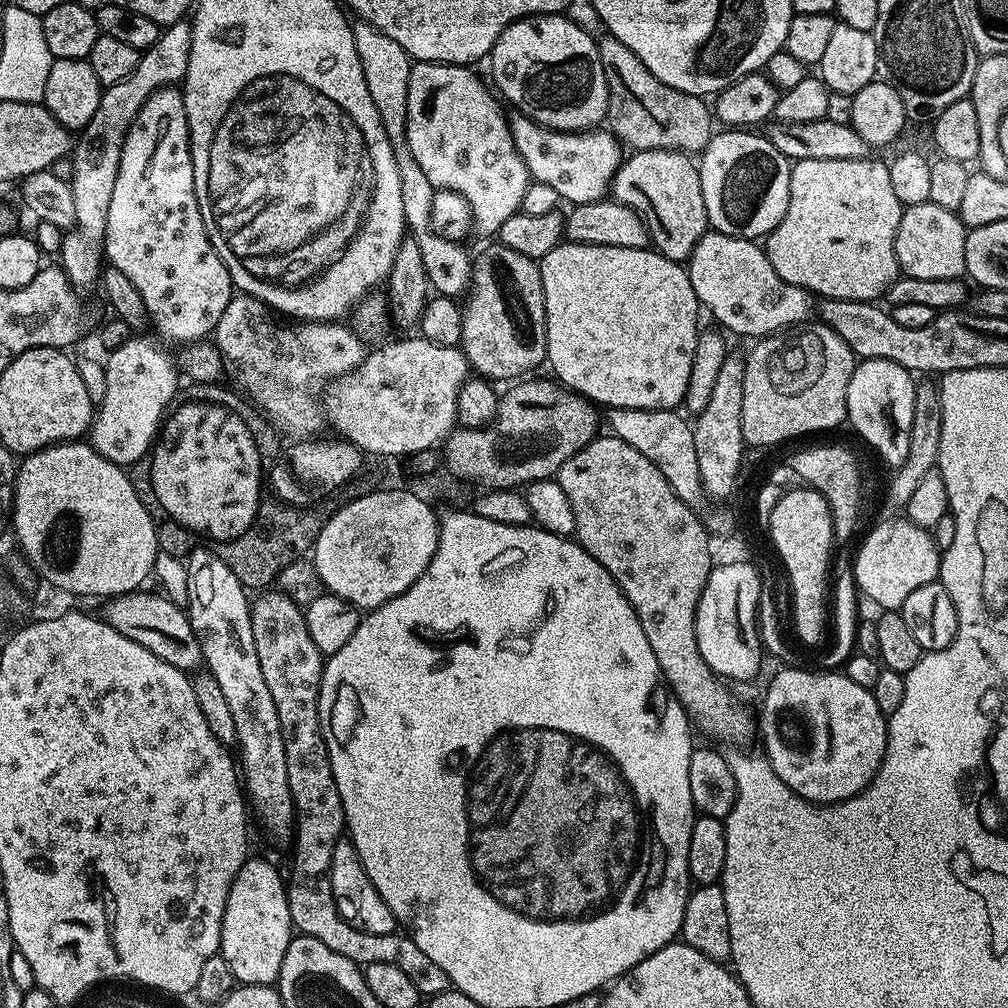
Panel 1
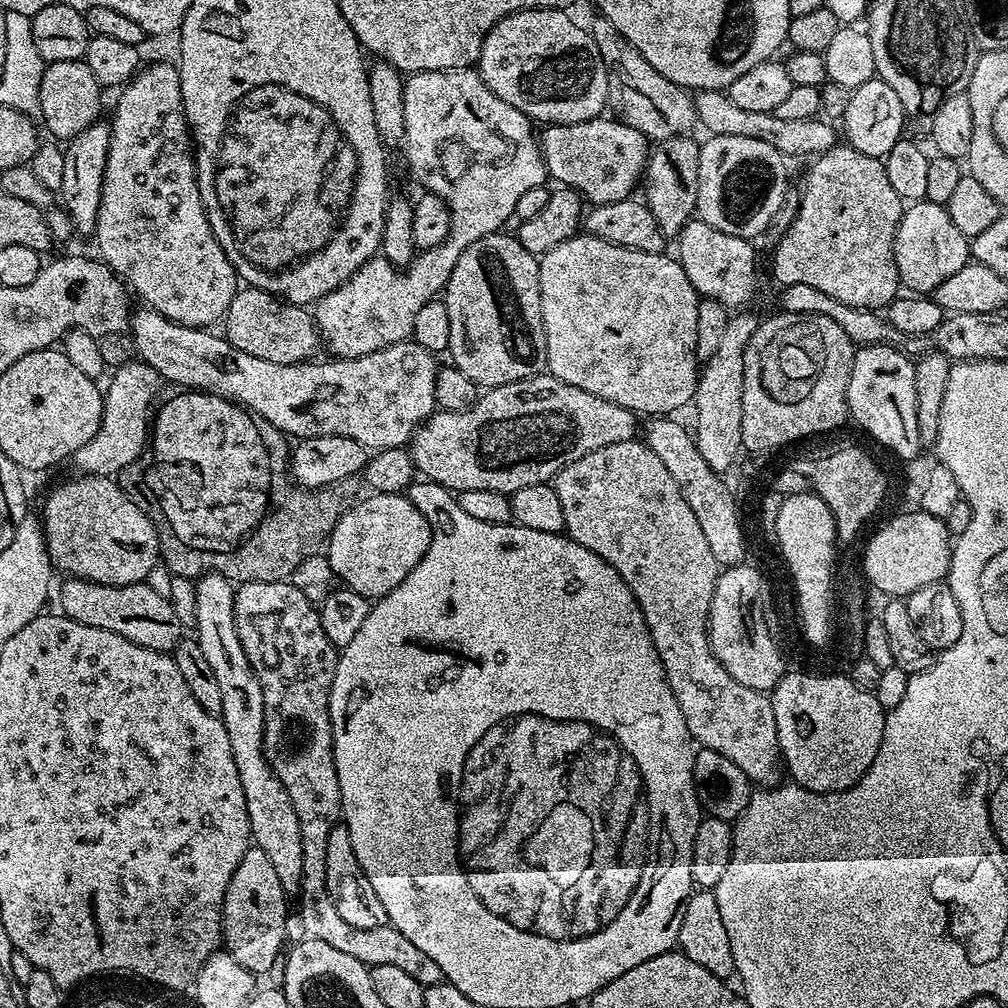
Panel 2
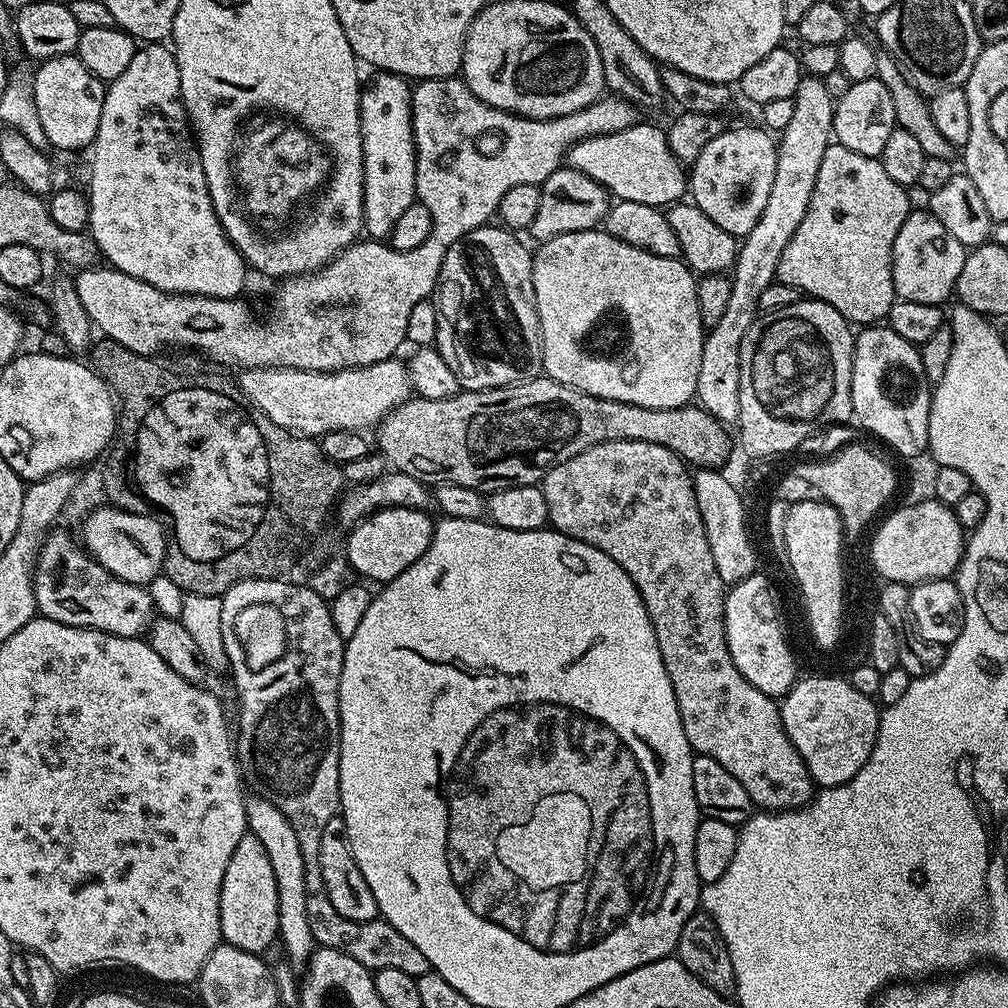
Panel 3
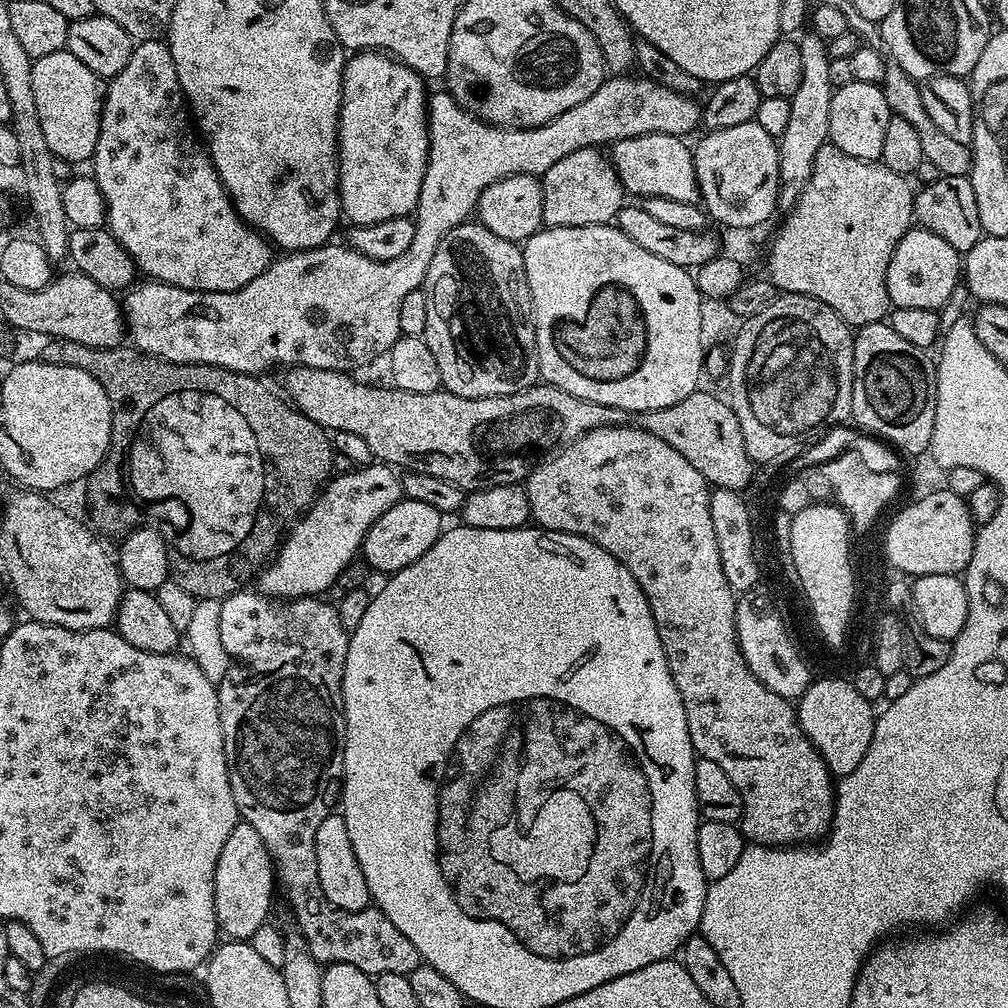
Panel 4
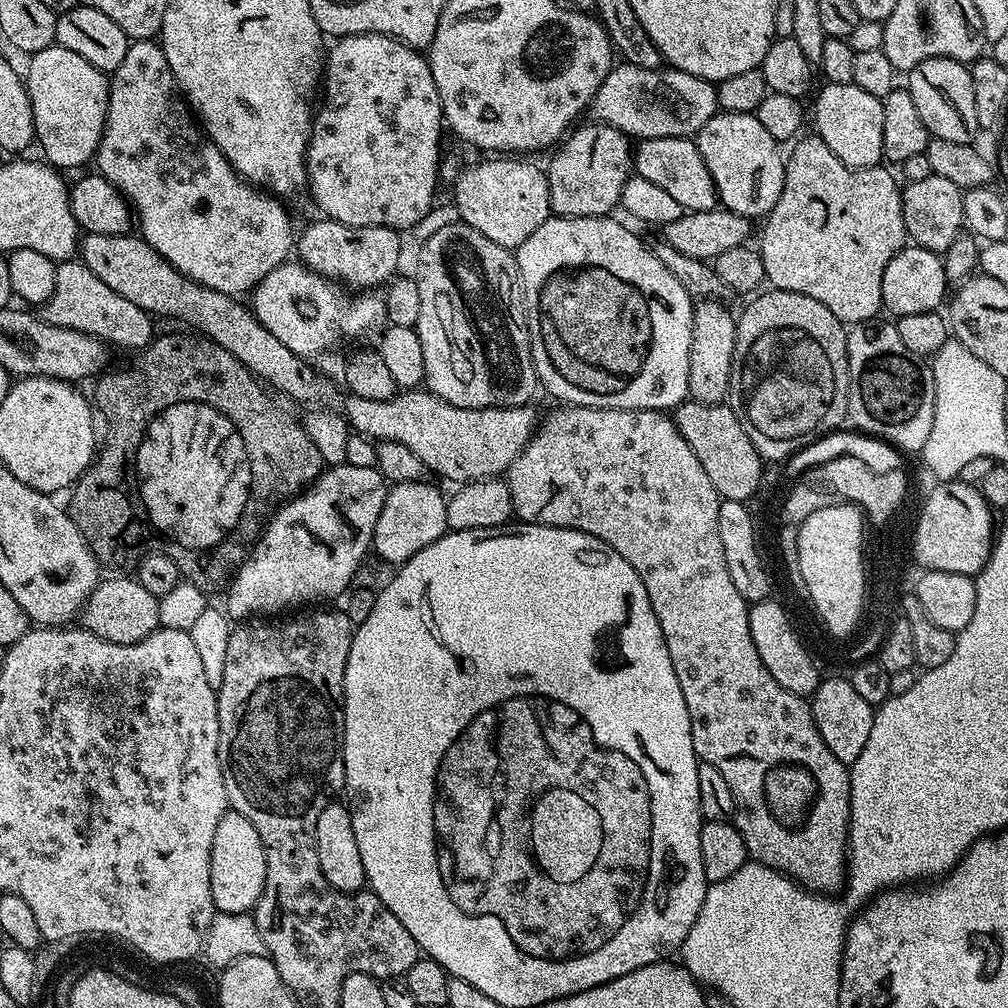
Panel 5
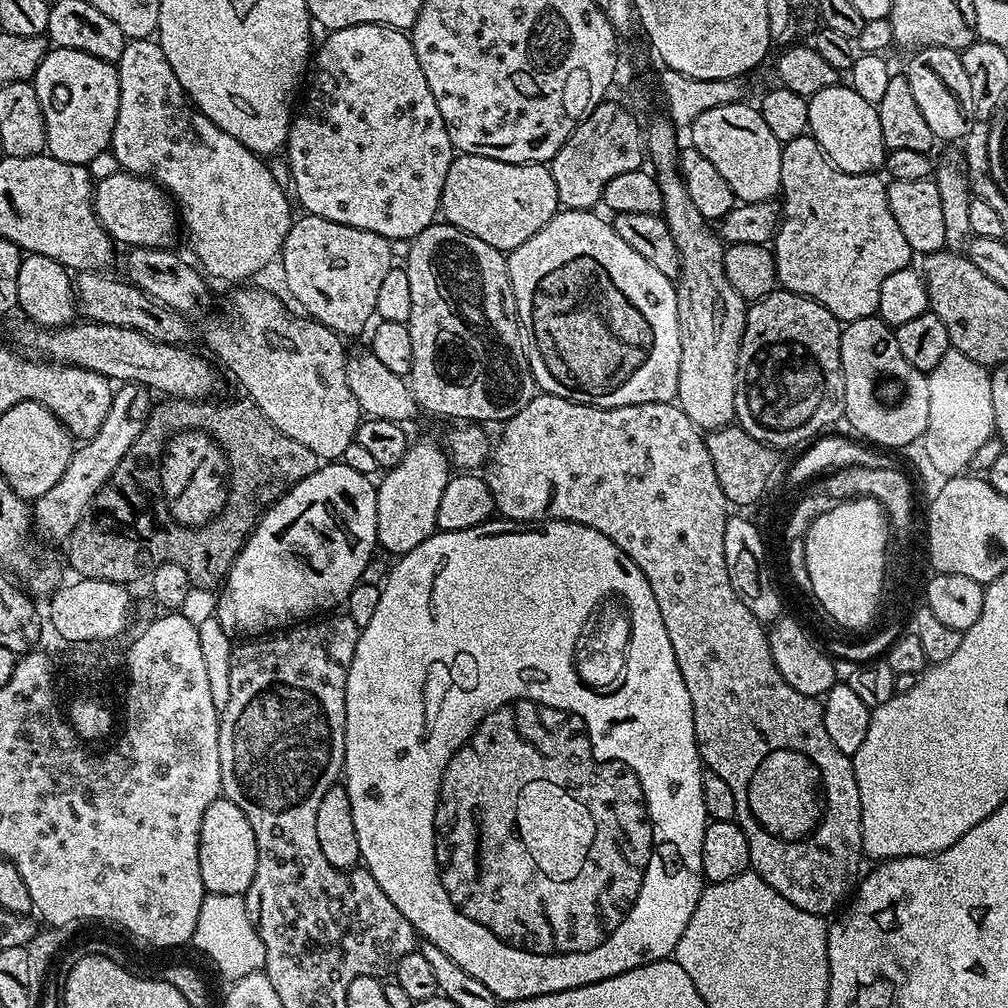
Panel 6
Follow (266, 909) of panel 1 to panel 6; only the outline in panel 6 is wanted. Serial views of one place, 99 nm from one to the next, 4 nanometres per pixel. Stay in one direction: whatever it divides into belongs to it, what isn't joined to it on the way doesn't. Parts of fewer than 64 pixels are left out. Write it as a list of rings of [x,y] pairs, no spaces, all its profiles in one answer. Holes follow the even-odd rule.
[[[217,798],[206,810],[200,827],[198,862],[205,889],[209,893],[244,896],[254,878],[254,866],[258,862],[258,850],[254,842],[254,830],[246,822],[246,814],[234,806],[234,802]]]

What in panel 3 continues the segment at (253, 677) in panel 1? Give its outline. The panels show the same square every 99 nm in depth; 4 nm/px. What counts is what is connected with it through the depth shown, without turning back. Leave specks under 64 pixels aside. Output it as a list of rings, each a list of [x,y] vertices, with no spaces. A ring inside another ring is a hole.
[[[249,795],[245,799],[244,809],[248,819],[248,832],[254,838],[258,838],[258,842],[262,842],[262,847],[266,849],[266,854],[270,857],[270,867],[274,869],[274,882],[278,882],[279,943],[281,945],[284,943],[284,952],[294,963],[300,964],[299,966],[307,965],[317,943],[310,930],[310,918],[306,914],[310,885],[296,831],[290,826],[286,814],[282,814],[278,806],[274,806],[262,796]]]

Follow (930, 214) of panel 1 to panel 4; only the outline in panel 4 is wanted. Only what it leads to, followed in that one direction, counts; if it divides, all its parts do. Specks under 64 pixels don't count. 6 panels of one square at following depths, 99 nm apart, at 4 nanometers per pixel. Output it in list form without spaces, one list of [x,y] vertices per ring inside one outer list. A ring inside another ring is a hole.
[[[913,226],[909,228],[898,242],[894,254],[890,258],[890,266],[886,270],[886,294],[892,308],[913,308],[917,310],[939,310],[953,293],[954,288],[962,283],[962,256],[961,253],[946,242],[946,238],[938,238],[930,230]]]

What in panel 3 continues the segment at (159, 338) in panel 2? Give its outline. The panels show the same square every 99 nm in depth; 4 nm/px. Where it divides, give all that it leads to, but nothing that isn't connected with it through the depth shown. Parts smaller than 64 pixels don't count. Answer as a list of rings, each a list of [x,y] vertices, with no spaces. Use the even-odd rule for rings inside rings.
[[[400,358],[337,372],[311,372],[293,368],[250,368],[241,371],[239,376],[238,392],[247,403],[257,408],[262,414],[266,414],[270,422],[282,426],[287,432],[313,438],[319,438],[334,430],[363,433],[368,430],[364,428],[375,429],[380,421],[385,420],[399,404],[405,404],[413,395],[412,383],[408,377],[408,365]]]

